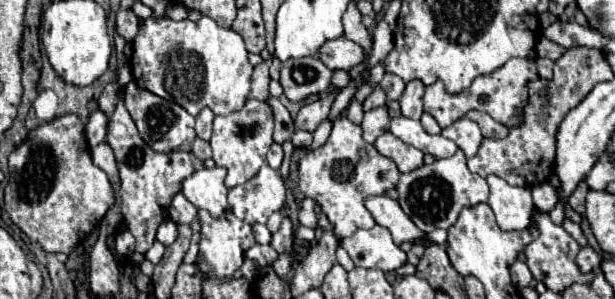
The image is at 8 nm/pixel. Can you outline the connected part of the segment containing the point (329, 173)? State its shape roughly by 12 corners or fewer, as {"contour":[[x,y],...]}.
{"contour":[[334,119],[322,147],[298,161],[300,191],[338,239],[374,217],[364,197],[396,187],[400,171]]}

